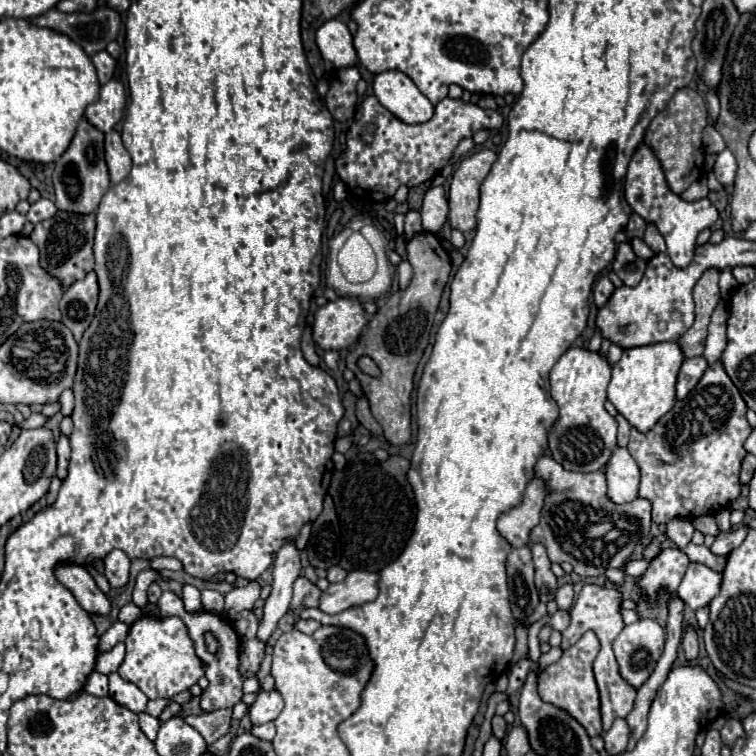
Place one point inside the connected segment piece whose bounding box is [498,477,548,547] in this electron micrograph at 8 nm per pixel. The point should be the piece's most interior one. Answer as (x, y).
(515, 527)

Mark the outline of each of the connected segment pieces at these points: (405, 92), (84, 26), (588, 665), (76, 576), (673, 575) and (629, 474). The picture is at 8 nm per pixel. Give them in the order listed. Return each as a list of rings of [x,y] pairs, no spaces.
[[[390,69],[378,73],[372,87],[378,101],[404,123],[426,123],[434,115],[434,105],[402,71]]]
[[[98,7],[94,13],[62,13],[58,9],[50,9],[48,13],[34,17],[30,23],[66,35],[78,43],[88,57],[92,57],[116,39],[120,15],[110,7]]]
[[[588,631],[582,635],[582,639],[566,649],[562,657],[546,667],[540,677],[538,677],[538,693],[546,703],[552,703],[564,711],[568,711],[586,731],[590,737],[602,735],[602,721],[600,721],[600,697],[598,697],[598,687],[594,681],[592,673],[592,661],[598,655],[600,641],[598,637]]]
[[[60,563],[54,573],[56,573],[58,581],[76,597],[76,601],[82,605],[82,609],[86,609],[88,613],[108,615],[110,603],[108,603],[106,595],[98,589],[94,579],[88,575],[88,571],[82,565]]]
[[[678,547],[664,549],[664,551],[660,551],[658,557],[652,559],[650,567],[640,577],[638,585],[650,597],[654,597],[654,593],[658,589],[674,593],[686,573],[688,565],[690,565],[690,559],[686,557],[684,551],[680,551]]]
[[[618,447],[608,461],[608,497],[614,503],[630,503],[638,497],[640,469],[628,449]]]

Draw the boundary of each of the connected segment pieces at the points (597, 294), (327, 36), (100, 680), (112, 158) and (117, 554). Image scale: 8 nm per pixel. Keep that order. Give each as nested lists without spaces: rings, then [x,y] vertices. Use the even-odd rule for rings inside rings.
[[[600,277],[598,283],[596,283],[596,287],[594,287],[594,303],[596,303],[598,307],[606,305],[606,301],[608,301],[610,295],[612,295],[612,291],[614,291],[614,285],[610,283],[610,279],[608,279],[608,277]]]
[[[330,19],[316,31],[316,45],[324,61],[332,63],[336,69],[356,65],[356,51],[352,47],[352,35],[348,27],[338,21]]]
[[[94,671],[94,673],[88,677],[88,681],[86,681],[86,685],[84,685],[84,691],[86,691],[86,693],[92,693],[92,695],[108,697],[108,677],[102,675],[102,673],[98,673],[98,671]]]
[[[112,131],[106,139],[106,163],[112,183],[120,183],[132,169],[132,157],[122,145],[118,131]]]
[[[112,549],[104,557],[104,577],[108,579],[110,587],[124,587],[130,575],[130,559],[124,551]]]

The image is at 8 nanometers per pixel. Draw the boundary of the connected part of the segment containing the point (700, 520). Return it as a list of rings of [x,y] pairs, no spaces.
[[[704,515],[704,517],[696,517],[694,519],[694,527],[698,529],[698,531],[702,531],[704,535],[706,533],[710,533],[710,535],[720,535],[720,529],[718,529],[718,523],[716,523],[716,519],[712,517],[712,515]]]

